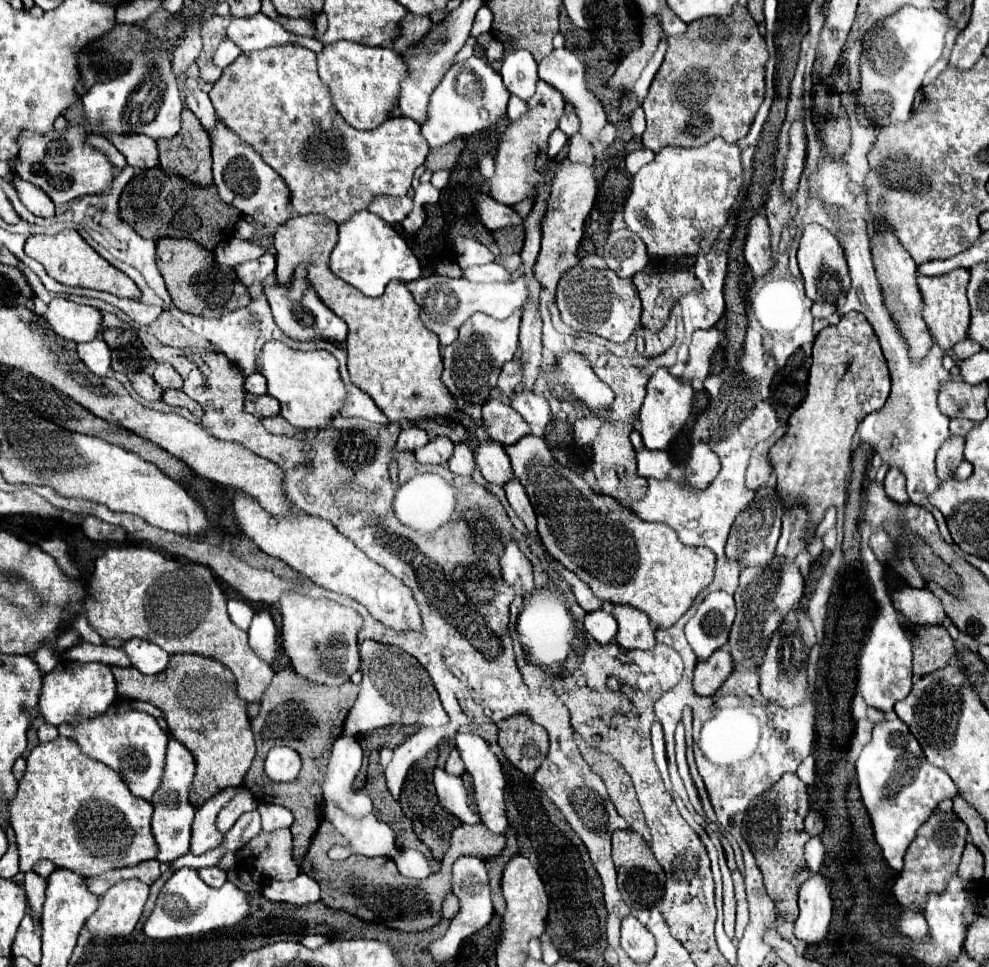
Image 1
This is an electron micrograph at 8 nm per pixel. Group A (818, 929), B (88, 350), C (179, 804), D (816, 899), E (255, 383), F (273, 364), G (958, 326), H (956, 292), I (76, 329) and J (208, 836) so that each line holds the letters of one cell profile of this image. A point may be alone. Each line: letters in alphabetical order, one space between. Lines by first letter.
A D
B
C
E
F
G H
I
J

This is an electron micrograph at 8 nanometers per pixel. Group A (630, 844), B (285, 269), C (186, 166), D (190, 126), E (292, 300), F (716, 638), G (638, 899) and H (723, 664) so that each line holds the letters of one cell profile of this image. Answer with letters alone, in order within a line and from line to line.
A G
B
C D
E
F
H

